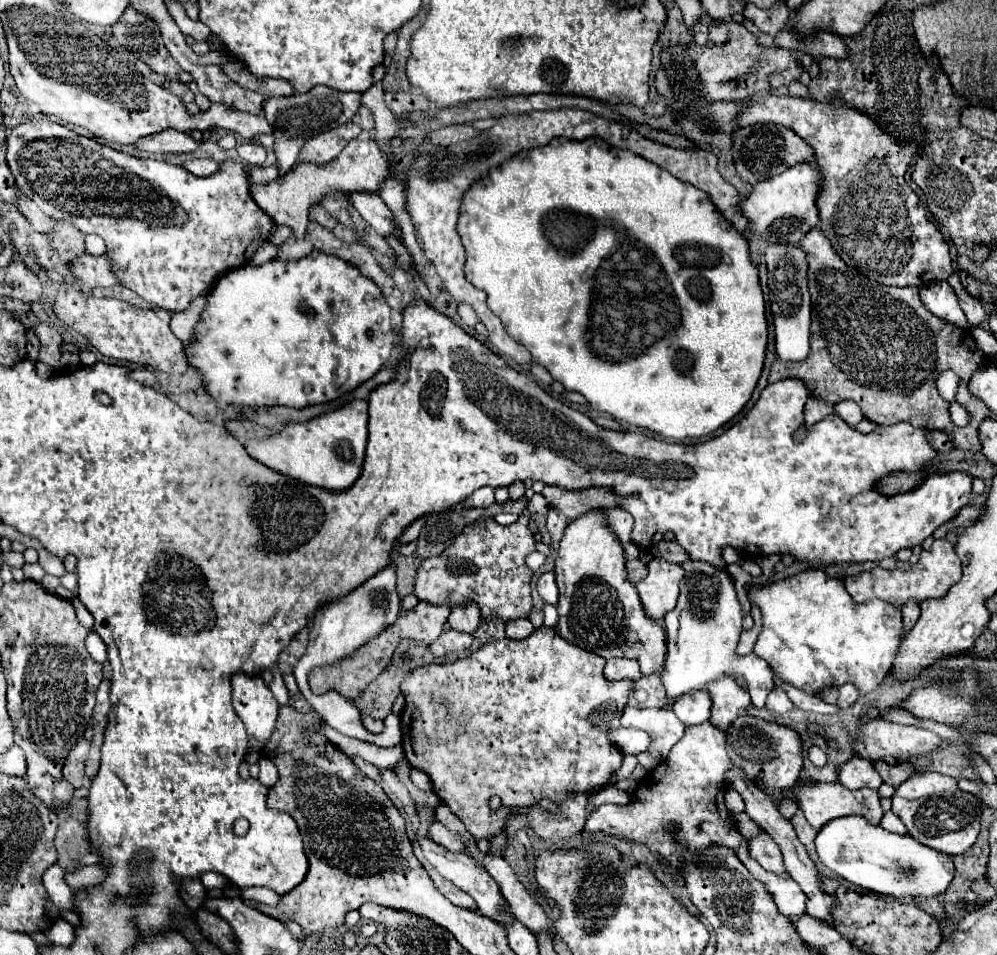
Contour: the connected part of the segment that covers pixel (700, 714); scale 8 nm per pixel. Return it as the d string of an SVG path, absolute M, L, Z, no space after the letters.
M693 691L677 699L671 709L687 727L691 727L697 723L705 723L711 717L711 699L707 691Z

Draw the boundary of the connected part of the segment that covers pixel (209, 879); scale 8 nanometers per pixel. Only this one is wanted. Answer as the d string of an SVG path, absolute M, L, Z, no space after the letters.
M203 873L201 875L201 883L205 889L225 889L227 887L227 879L221 873Z

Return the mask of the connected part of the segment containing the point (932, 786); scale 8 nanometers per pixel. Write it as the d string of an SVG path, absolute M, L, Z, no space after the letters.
M913 773L895 789L891 811L905 823L907 833L923 845L947 855L965 853L979 835L981 803L973 793L961 791L957 779L941 773Z

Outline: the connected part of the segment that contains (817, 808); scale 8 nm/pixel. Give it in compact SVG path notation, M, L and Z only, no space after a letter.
M797 781L793 787L789 787L789 789L783 791L783 797L797 801L799 809L805 813L805 819L809 821L809 825L815 831L819 831L827 821L831 821L835 817L845 817L845 815L853 815L853 813L865 815L873 823L879 823L881 817L883 817L883 811L879 807L879 795L877 795L877 791L873 791L873 789L851 791L851 789L843 787L839 781L835 781L835 783L815 783L815 781L803 783L803 781Z

